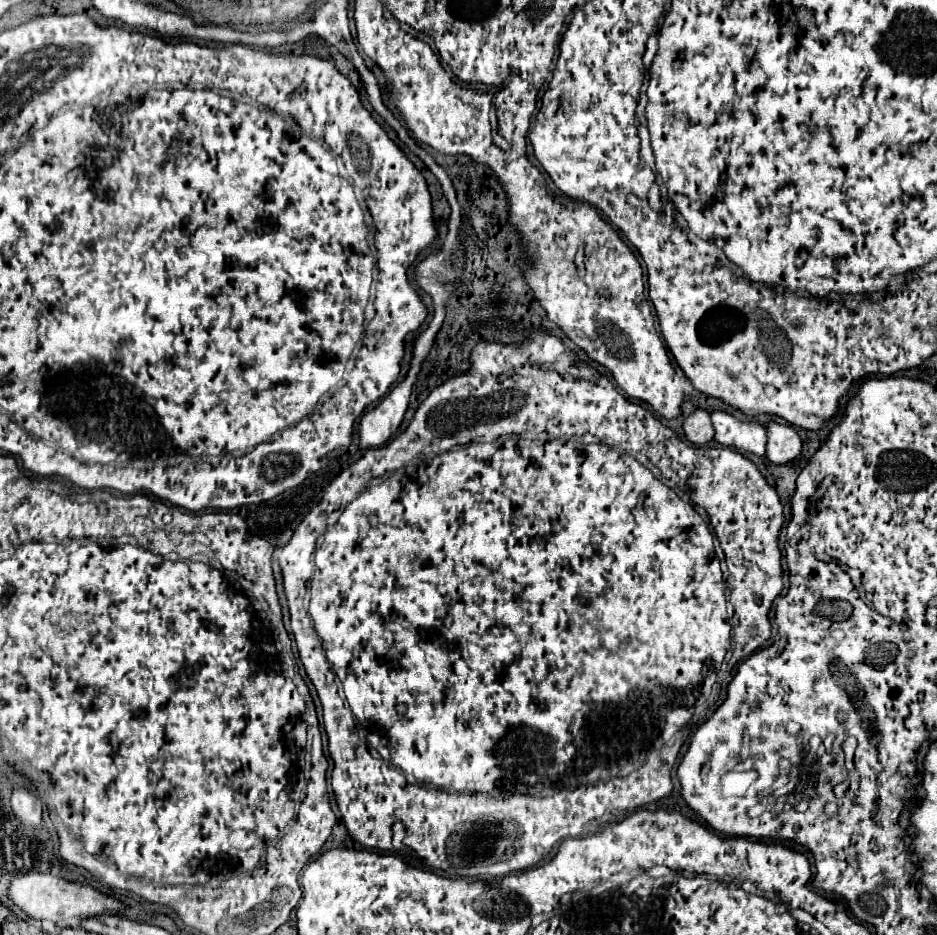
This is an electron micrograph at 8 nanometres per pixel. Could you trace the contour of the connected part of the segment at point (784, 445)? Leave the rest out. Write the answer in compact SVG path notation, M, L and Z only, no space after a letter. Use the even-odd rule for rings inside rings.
M768 421L766 433L768 433L766 457L772 463L782 465L782 463L788 463L800 455L802 441L792 427L786 427L786 425L776 423L776 421Z

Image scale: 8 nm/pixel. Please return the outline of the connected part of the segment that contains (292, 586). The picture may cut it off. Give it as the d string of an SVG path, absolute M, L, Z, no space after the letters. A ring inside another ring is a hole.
M534 331L534 333L532 333L532 335L530 335L530 337L528 337L528 339L524 339L524 341L520 341L520 343L494 343L494 341L486 341L486 339L480 339L480 341L478 341L478 343L476 343L476 347L474 347L474 349L472 349L472 353L470 353L470 369L468 369L468 371L464 371L464 373L458 373L458 375L454 375L454 377L450 377L450 379L448 379L448 381L444 381L444 383L442 383L442 385L440 385L440 387L436 387L436 389L434 389L434 391L432 391L432 393L430 393L430 395L428 395L428 397L426 397L426 399L424 399L424 401L422 401L422 405L420 405L420 407L418 407L418 411L416 411L416 415L414 415L414 419L412 419L412 421L411 421L411 423L410 423L410 425L409 425L409 426L408 426L408 427L407 427L407 429L406 429L406 430L405 430L405 431L403 431L403 432L401 432L401 433L400 433L400 434L399 434L399 435L398 435L398 436L397 436L397 437L394 437L394 439L393 439L393 440L392 440L392 441L390 441L390 443L388 443L388 445L386 445L386 447L378 447L378 449L370 449L370 451L366 451L366 455L364 455L364 457L362 457L362 459L358 459L358 461L356 461L356 463L352 463L352 465L350 465L350 467L348 467L348 469L346 469L346 471L342 471L342 473L340 473L340 475L338 475L338 477L336 477L336 479L334 479L334 481L332 481L332 483L330 483L330 485L328 485L328 489L326 489L326 491L324 491L324 497L322 497L322 501L320 501L320 503L318 503L318 505L316 505L316 507L314 507L314 509L312 509L312 511L310 511L310 513L308 513L308 515L306 515L306 516L305 516L305 517L304 517L304 519L303 519L303 520L302 520L302 521L301 521L301 522L300 522L300 525L298 525L298 529L296 529L296 531L294 531L294 539L290 539L290 543L288 543L288 545L286 545L286 547L284 547L284 549L282 549L282 551L280 551L280 553L278 553L278 565L280 565L280 571L282 571L282 579L283 579L283 586L284 586L284 592L285 592L285 595L286 595L286 599L287 599L287 601L288 601L288 607L289 607L289 612L290 612L290 627L292 627L292 633L294 633L294 639L296 639L296 645L298 645L298 653L300 653L300 661L302 661L302 665L304 665L304 669L306 669L306 675L308 675L308 677L310 677L310 679L312 679L312 683L314 683L314 687L316 687L316 689L318 689L318 697L320 697L320 701L322 701L322 707L324 707L324 729L326 729L326 735L328 735L328 743L330 743L330 745L328 745L328 751L330 751L330 755L332 755L332 759L334 759L334 771L332 771L332 789L334 789L334 795L336 795L336 803L338 803L338 809L340 809L340 813L342 813L342 819L344 819L344 825L346 825L346 829L348 829L348 833L350 833L350 837L352 837L352 839L354 839L354 841L356 841L356 843L358 843L358 845L362 845L362 847L366 847L366 849L376 849L376 851L394 851L394 845L392 845L392 835L394 835L394 831L392 831L392 827L394 827L394 823L398 823L398 821L402 821L402 825L404 825L404 829L406 829L406 835L404 835L404 839L402 839L402 843L404 843L404 845L406 845L406 847L408 847L408 849L412 849L412 851L414 851L414 853L416 853L416 855L418 855L418 857L422 857L422 859L424 859L424 861L426 861L426 865L428 865L428 867L432 867L432 869L438 869L438 871L440 871L440 873L446 873L446 875L448 875L448 877L450 877L450 879L464 879L464 877L468 877L468 879L476 879L476 877L484 877L484 875L508 875L508 873L516 873L516 871L522 871L522 869L528 869L528 867L532 867L532 865L536 865L536 861L542 861L542 859L544 859L544 857L546 857L546 855L548 855L548 853L550 853L550 851L552 851L552 849L554 849L554 845L556 845L556 843L558 843L558 841L562 841L562 839L568 839L568 837L586 837L586 835L594 835L594 833L598 833L598 831L602 831L602 829L604 829L604 825L606 825L606 823L616 823L616 821L618 821L618 819L616 819L616 817L618 817L618 815L628 815L628 813L634 813L634 811L636 811L636 809L642 809L642 807L646 807L646 805L652 805L652 803L656 803L656 801L658 801L658 799L662 799L662 797L666 797L666 795L670 795L670 791L672 791L672 779L670 779L670 771L672 771L672 767L674 767L674 763L676 763L676 755L678 755L678 751L680 751L680 747L682 747L682 743L676 743L676 739L686 739L686 733L688 733L688 729L692 729L692 725L694 725L694 723L696 723L696 719L694 719L694 713L696 713L696 707L704 707L704 705L708 705L708 699L710 699L710 695L712 695L712 687L714 687L714 685L716 685L716 686L719 686L719 685L718 685L718 684L717 684L717 683L716 683L716 679L717 679L717 681L724 681L724 679L725 679L725 678L726 678L726 677L727 677L727 673L730 673L730 672L731 672L731 670L732 670L732 669L733 669L733 667L734 667L734 666L735 666L735 665L737 665L737 664L738 664L738 663L740 663L740 661L744 661L744 659L746 659L746 657L750 657L750 655L752 655L752 653L754 653L754 651L756 651L756 649L760 649L760 647L762 647L762 645L764 645L764 643L766 643L766 641L768 641L768 639L770 639L770 621L768 621L768 611L770 611L770 607L772 607L772 601L774 601L774 599L776 599L776 595L778 595L778 593L780 593L780 591L782 591L782 587L784 587L784 583L782 583L782 565L780 565L780 549L778 549L778 535L780 535L780 527L782 527L782 523L784 523L784 513L782 513L782 505L780 505L780 499L778 499L778 493L776 493L776 491L774 491L774 487L770 487L770 485L768 485L768 481L766 481L766 479L764 479L764 477L762 477L762 473L760 473L760 471L758 471L758 467L756 467L756 465L754 465L754 463L752 463L752 461L750 461L750 459L746 459L746 457L744 457L744 455L740 455L740 453L738 453L738 451L732 451L732 449L728 449L728 447L696 447L696 445L692 445L692 443L688 443L688 441L686 441L686 439L680 439L680 437L678 437L678 435L676 435L676 433L674 433L674 431L670 431L670 429L668 429L668 427L666 427L666 425L662 425L662 423L660 423L660 419L656 419L656 417L654 417L654 415L652 415L652 411L648 411L648 409L644 409L644 407L640 407L640 405L638 405L638 403L632 403L632 401L628 401L628 399L626 399L626 397L624 397L624 395L620 395L620 393L618 393L618 389L616 389L616 387L612 387L612 383L610 383L610 379L608 379L608 377L606 377L606 375L602 375L602 373L598 373L598 371L596 371L596 369L594 369L594 367L590 367L590 365L588 365L588 363L584 363L584 361L580 361L580 359L578 359L578 357L576 357L576 353L572 353L572 351L570 351L570 349L568 349L568 347L564 347L564 343L562 343L562 339L560 339L560 337L556 337L556 335L550 335L550 333L544 333L544 331ZM454 445L466 445L466 447L462 447L462 449L458 449L458 451L448 451L448 449L452 449L452 447L454 447ZM391 473L392 473L392 475L390 475L390 477L388 477L388 479L386 479L386 481L384 481L384 483L380 483L380 485L378 485L378 484L377 484L377 480L378 480L378 478L383 478L383 477L386 477L386 476L387 476L387 475L389 475L389 474L391 474ZM718 558L719 558L719 559L720 559L720 560L721 560L721 568L722 568L722 570L723 570L723 571L727 571L727 574L726 574L726 577L725 577L725 581L726 581L726 583L727 583L727 586L726 586L726 583L724 583L724 577L722 577L722 571L720 571L720 561L718 561ZM328 661L330 661L330 665L332 665L332 667L336 667L336 675L338 675L338 679L340 679L340 681L342 681L342 687L344 687L344 693L346 693L346 701L348 701L348 705L350 705L350 709L352 709L352 711L348 711L348 709L346 709L346 707L344 707L344 701L342 701L342 697L340 697L340 695L338 695L338 685L336 685L336 675L334 675L334 673L332 673L332 669L331 669L331 668L330 668L330 667L328 667ZM352 713L354 713L354 715L356 715L356 719L358 719L358 723L360 723L360 727L362 727L362 729L364 729L364 731L366 731L366 741L364 741L364 737L362 737L362 735L360 735L360 727L354 727L354 723L356 723L356 721L354 721L354 715L352 715Z

